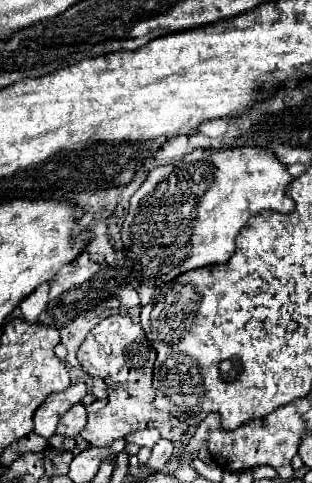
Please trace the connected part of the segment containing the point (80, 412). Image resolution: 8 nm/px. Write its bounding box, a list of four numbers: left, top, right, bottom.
[57,404,87,436]

